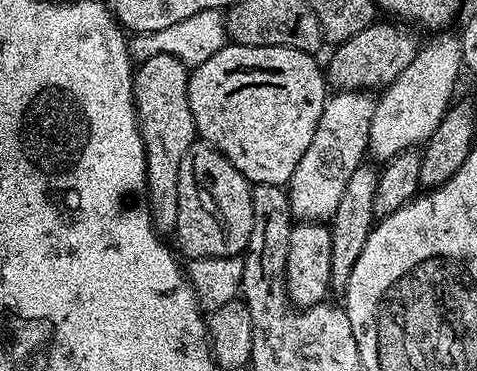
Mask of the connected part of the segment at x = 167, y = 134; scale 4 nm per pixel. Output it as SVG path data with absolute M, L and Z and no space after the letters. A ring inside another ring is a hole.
M155 54L151 58L140 61L133 73L133 100L137 104L137 125L141 128L141 137L145 147L145 161L147 162L147 203L149 212L153 215L153 225L158 233L172 233L177 227L179 218L179 202L177 201L177 175L179 162L187 150L198 139L195 118L191 114L191 106L187 98L189 89L190 69L179 58L171 54Z

